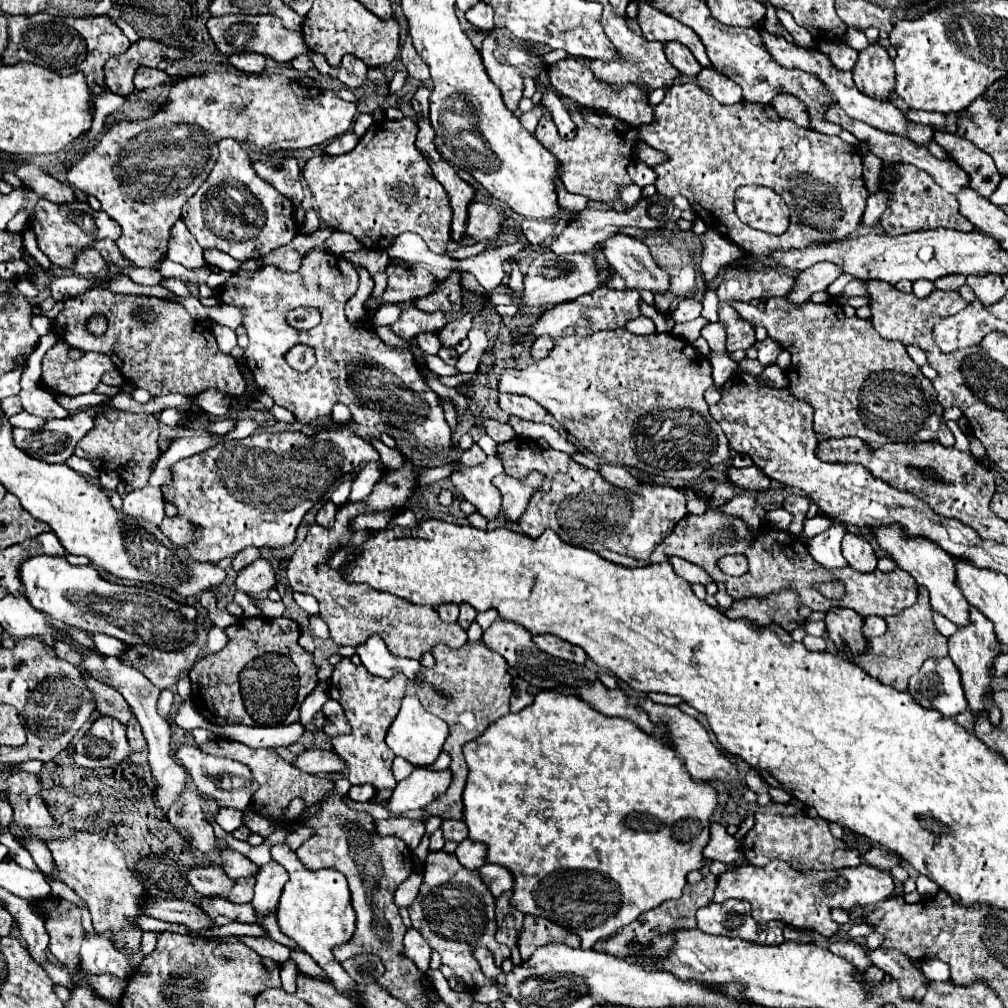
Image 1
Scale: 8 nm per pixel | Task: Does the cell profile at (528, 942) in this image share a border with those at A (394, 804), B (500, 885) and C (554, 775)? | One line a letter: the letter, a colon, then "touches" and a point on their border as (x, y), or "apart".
A: apart
B: apart
C: touches (557, 924)

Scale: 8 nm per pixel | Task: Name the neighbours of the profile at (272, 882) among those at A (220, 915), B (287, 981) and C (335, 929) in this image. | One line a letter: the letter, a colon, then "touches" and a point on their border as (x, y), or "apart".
A: touches (254, 910)
B: apart
C: touches (284, 884)

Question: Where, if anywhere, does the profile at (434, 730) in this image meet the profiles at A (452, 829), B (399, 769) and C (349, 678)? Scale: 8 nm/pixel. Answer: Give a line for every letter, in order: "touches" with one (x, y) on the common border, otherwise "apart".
A: apart
B: touches (405, 759)
C: touches (390, 726)

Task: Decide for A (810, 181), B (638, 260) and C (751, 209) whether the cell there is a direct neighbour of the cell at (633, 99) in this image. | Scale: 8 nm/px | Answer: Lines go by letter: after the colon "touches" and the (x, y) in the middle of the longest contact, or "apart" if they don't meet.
A: touches (650, 122)
B: apart
C: apart

